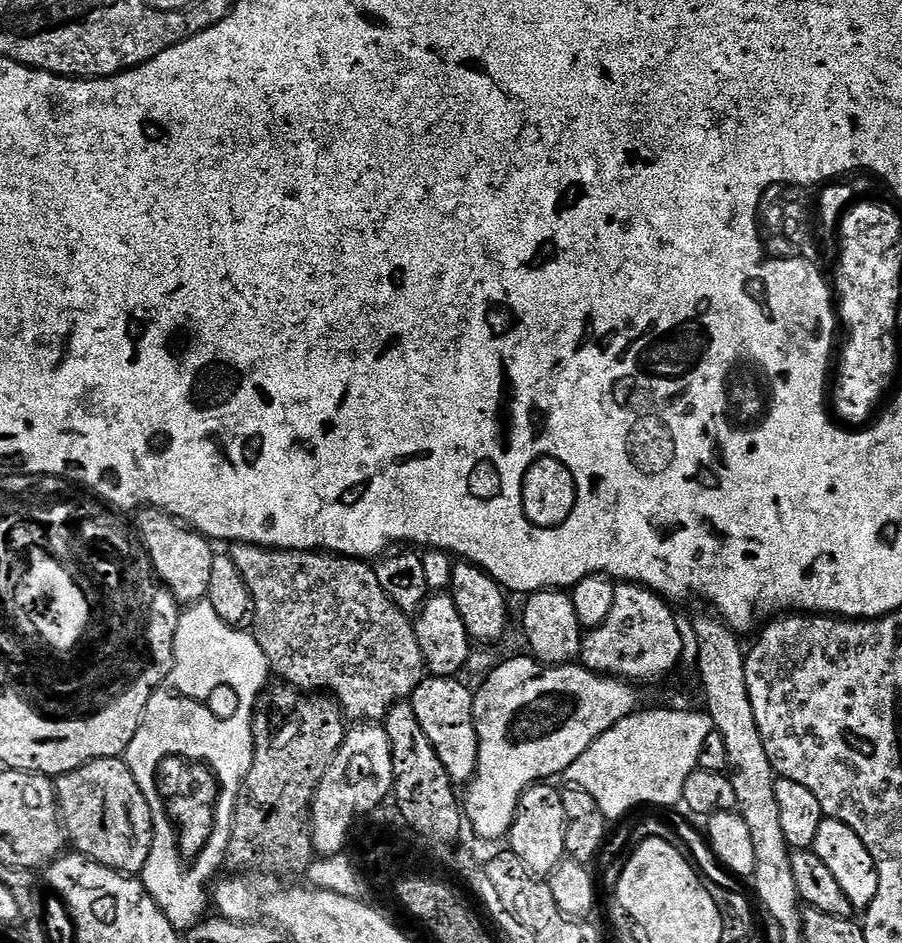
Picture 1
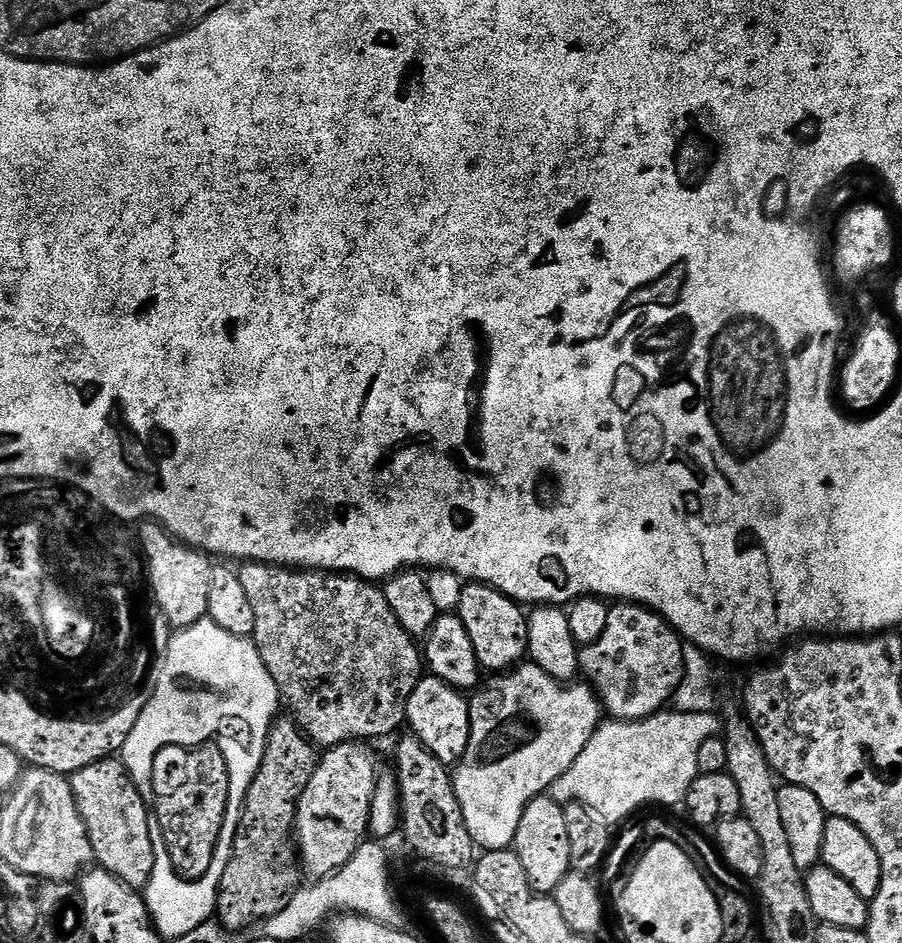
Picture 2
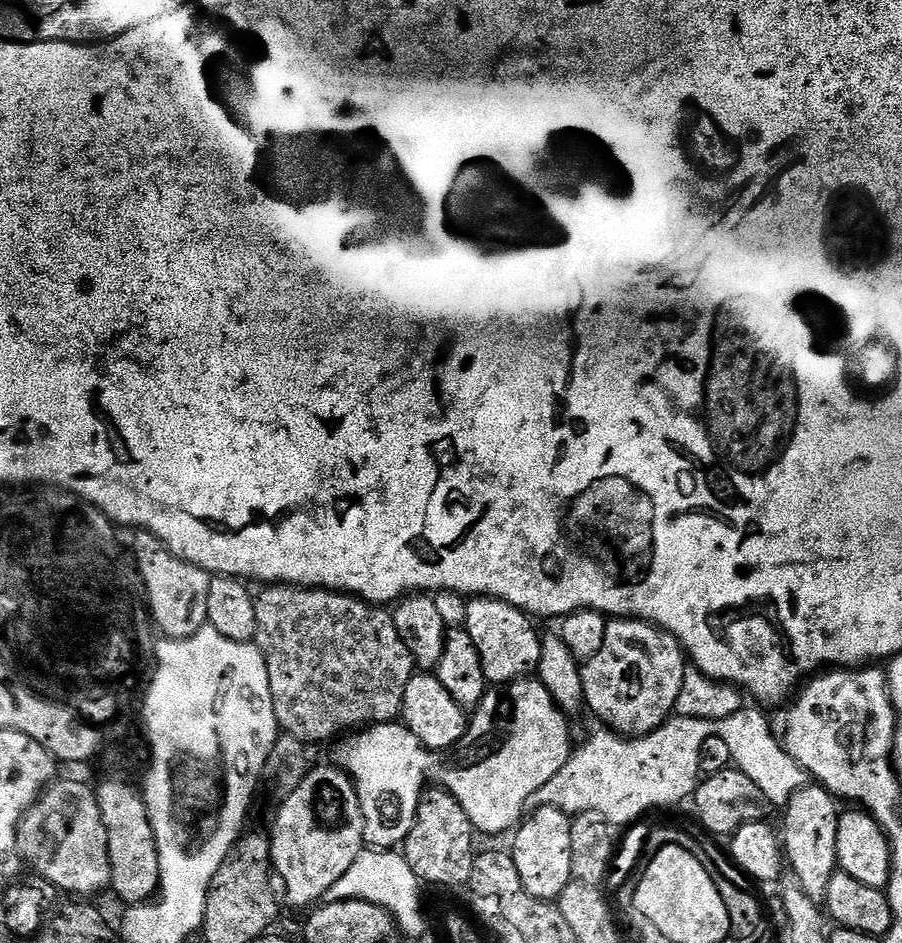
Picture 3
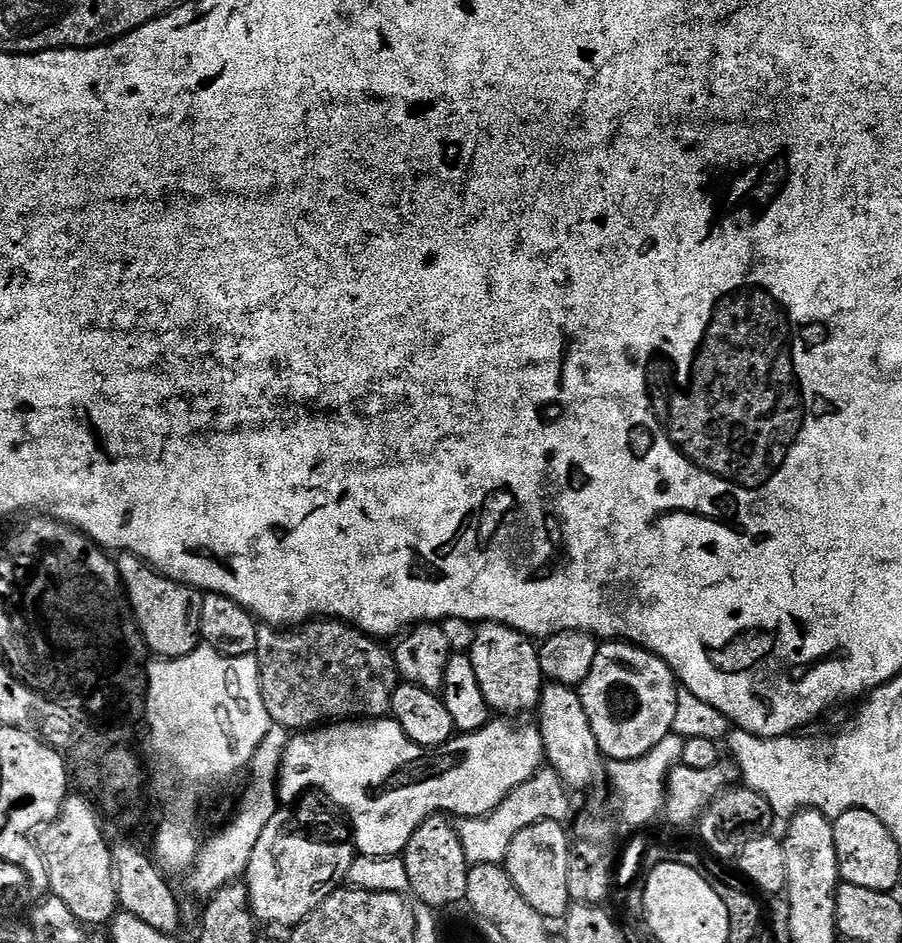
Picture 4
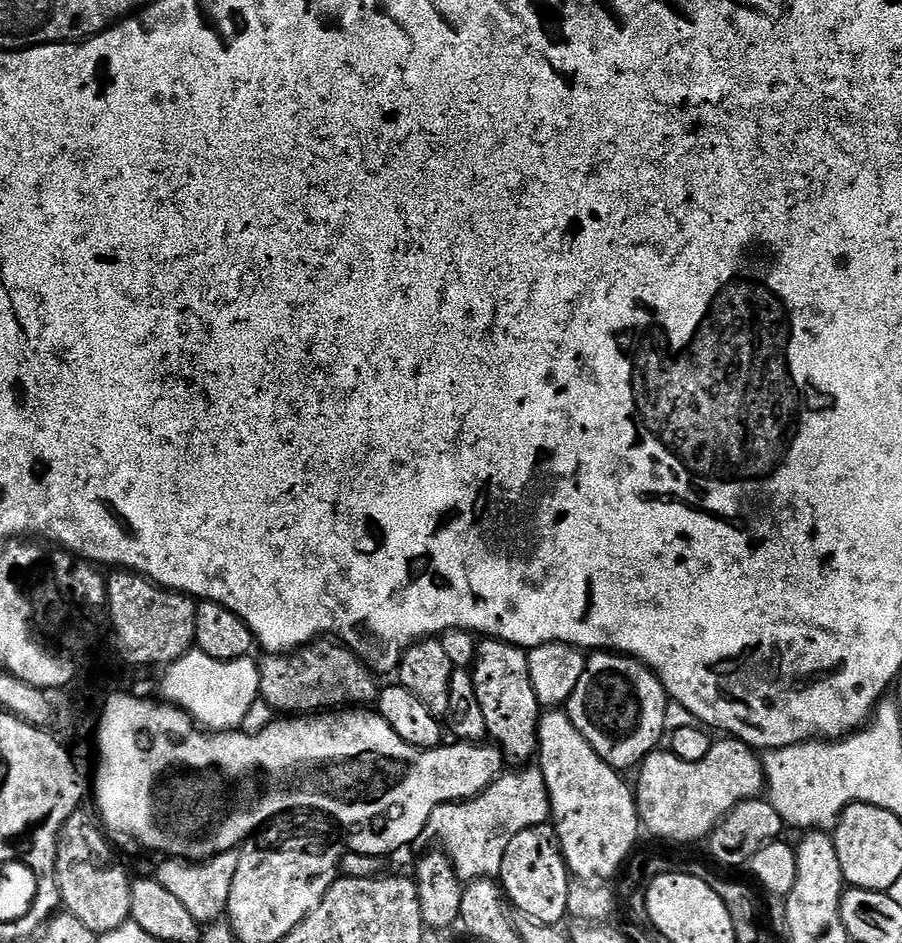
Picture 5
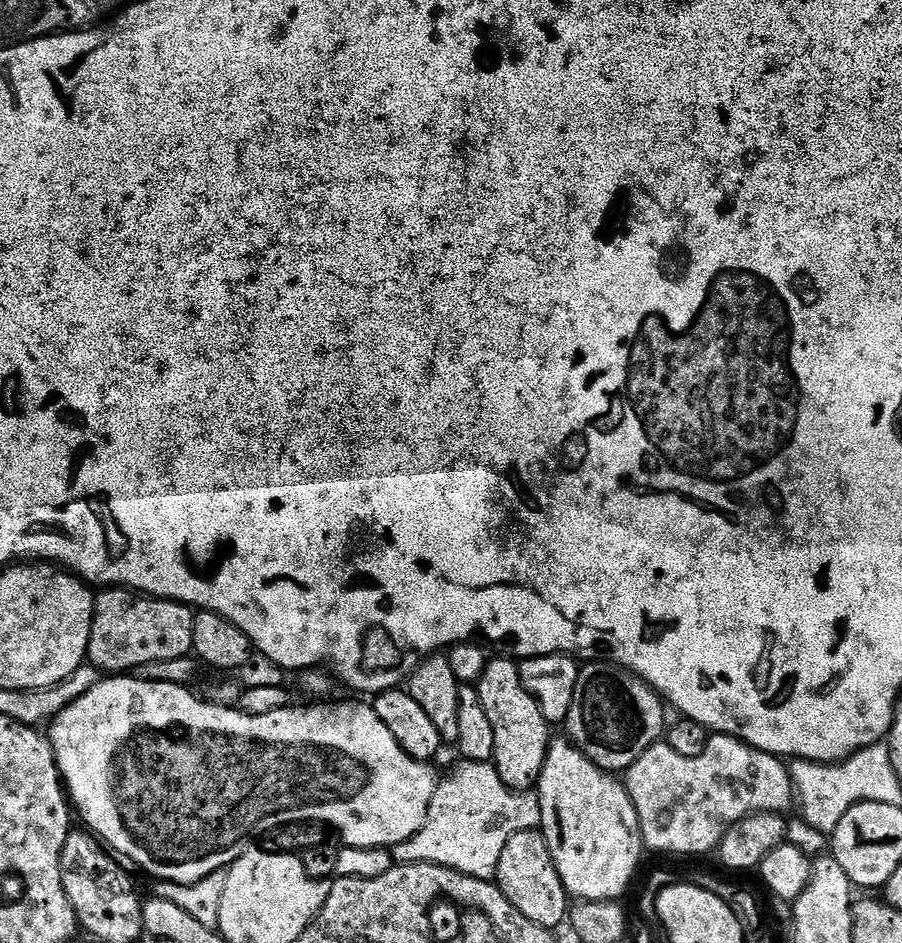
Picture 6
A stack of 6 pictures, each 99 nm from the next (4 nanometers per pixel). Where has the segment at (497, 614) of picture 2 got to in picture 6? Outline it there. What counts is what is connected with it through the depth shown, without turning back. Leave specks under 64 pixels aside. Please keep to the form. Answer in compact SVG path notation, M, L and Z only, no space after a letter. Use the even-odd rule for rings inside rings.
M512 658L503 659L489 659L484 675L478 681L482 710L486 710L486 718L490 718L490 726L494 730L494 754L492 755L492 760L502 778L502 782L507 788L532 790L539 785L542 766L546 762L546 754L550 743L550 735L548 736L550 725L548 719L542 714L538 702L526 690L526 686L522 686L519 663Z

